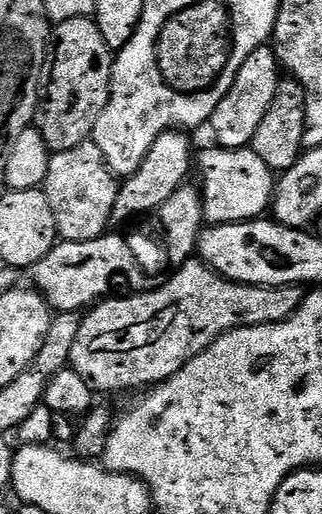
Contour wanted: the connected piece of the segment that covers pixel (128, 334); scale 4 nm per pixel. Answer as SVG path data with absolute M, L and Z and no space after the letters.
M191 259L177 266L173 272L159 289L154 287L149 291L135 292L130 297L118 297L115 301L103 299L82 317L76 343L72 343L70 365L99 394L124 393L128 389L145 390L161 385L180 372L191 357L200 355L217 337L222 337L231 329L287 321L300 308L304 296L303 290L296 285L281 285L275 289L267 285L241 285L239 281L221 277L201 259Z

